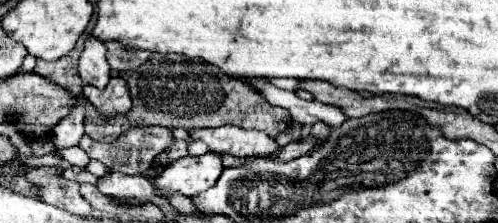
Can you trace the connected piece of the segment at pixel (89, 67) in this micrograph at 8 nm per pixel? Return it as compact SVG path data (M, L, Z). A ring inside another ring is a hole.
M88 36L86 48L78 60L80 78L86 84L92 84L96 88L106 88L110 80L110 66L106 62L106 46L104 42Z

